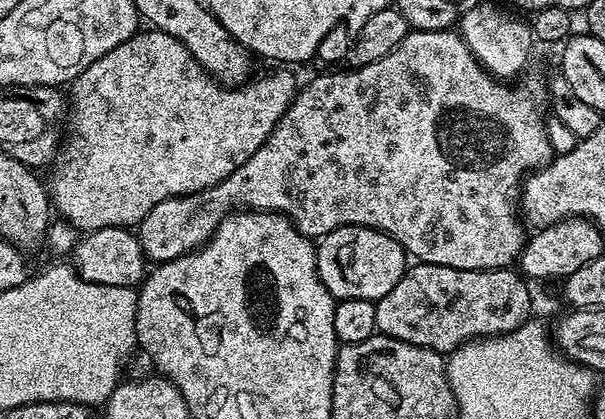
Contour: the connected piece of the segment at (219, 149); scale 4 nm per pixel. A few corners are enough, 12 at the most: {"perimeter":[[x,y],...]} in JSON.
{"perimeter":[[138,31],[67,88],[51,204],[85,234],[223,182],[289,70],[224,88]]}

